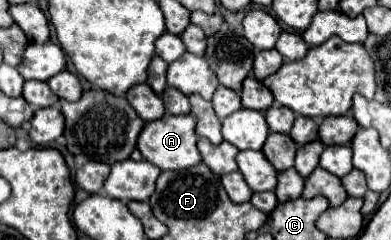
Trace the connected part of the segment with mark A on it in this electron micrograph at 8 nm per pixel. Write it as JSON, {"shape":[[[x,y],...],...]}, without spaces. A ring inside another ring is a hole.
{"shape":[[[165,114],[163,118],[155,122],[147,122],[139,140],[137,148],[143,154],[145,160],[151,164],[159,166],[161,170],[181,170],[181,168],[191,168],[193,164],[201,162],[199,150],[197,150],[197,134],[195,134],[195,116],[185,114],[185,116],[175,116],[175,114]]]}

